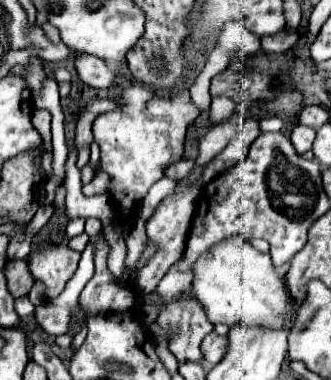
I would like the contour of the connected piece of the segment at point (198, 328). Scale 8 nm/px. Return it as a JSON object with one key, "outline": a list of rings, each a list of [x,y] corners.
{"outline":[[[196,296],[172,298],[168,302],[162,302],[158,322],[160,326],[180,328],[180,334],[168,346],[180,362],[182,360],[204,362],[200,352],[200,342],[208,334],[208,328],[214,328],[214,324],[208,320],[206,310],[204,306],[200,306]]]}

